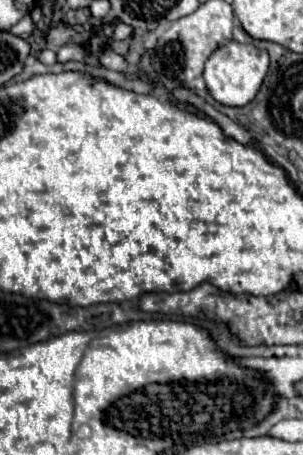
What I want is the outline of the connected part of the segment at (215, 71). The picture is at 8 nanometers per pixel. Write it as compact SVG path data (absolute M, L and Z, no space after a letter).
M227 42L219 46L209 60L205 62L205 84L211 96L225 104L225 106L247 106L261 88L261 82L269 70L269 54L265 50L255 48L253 44L239 44L239 42Z

